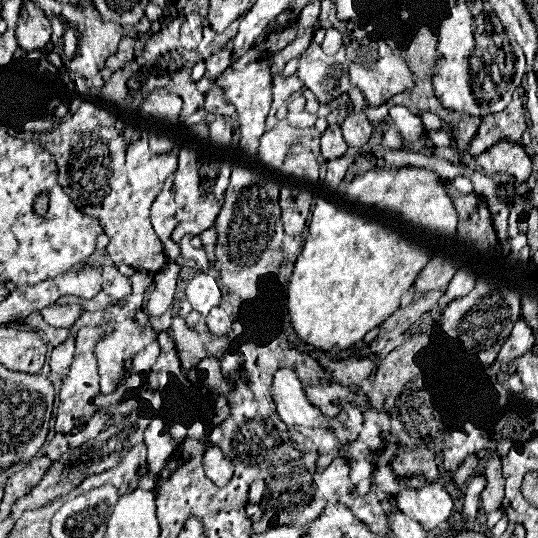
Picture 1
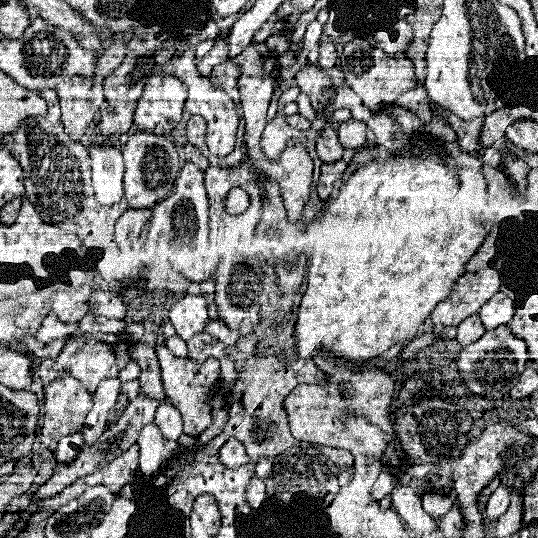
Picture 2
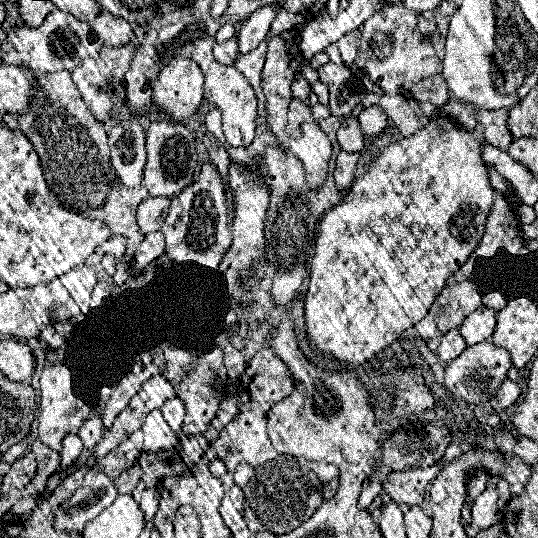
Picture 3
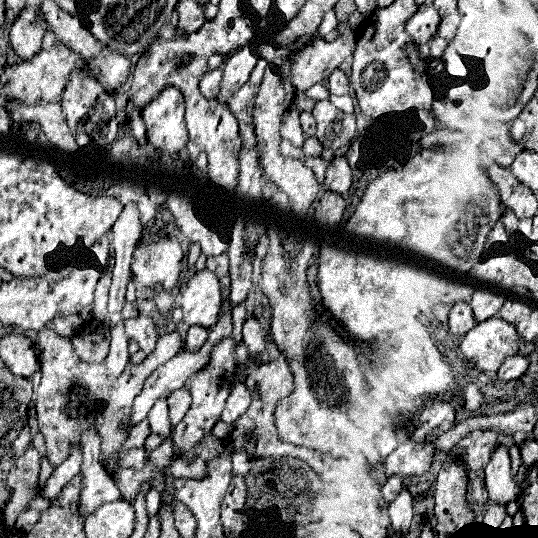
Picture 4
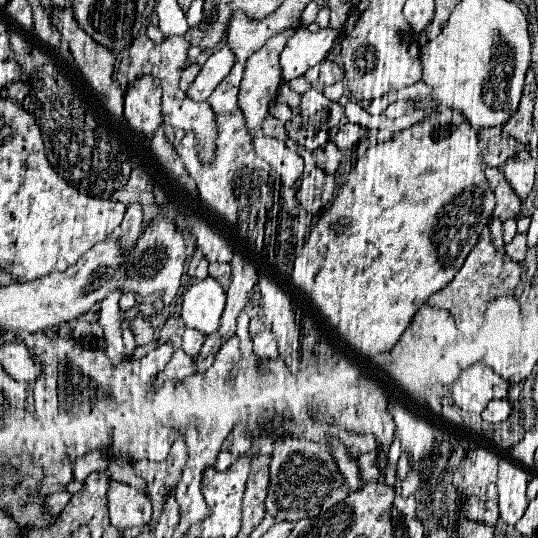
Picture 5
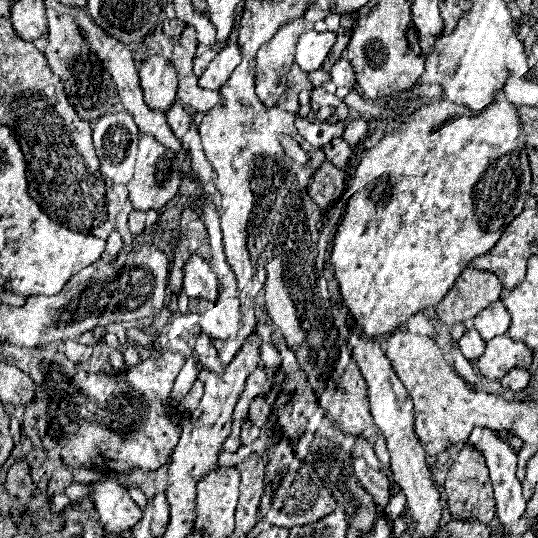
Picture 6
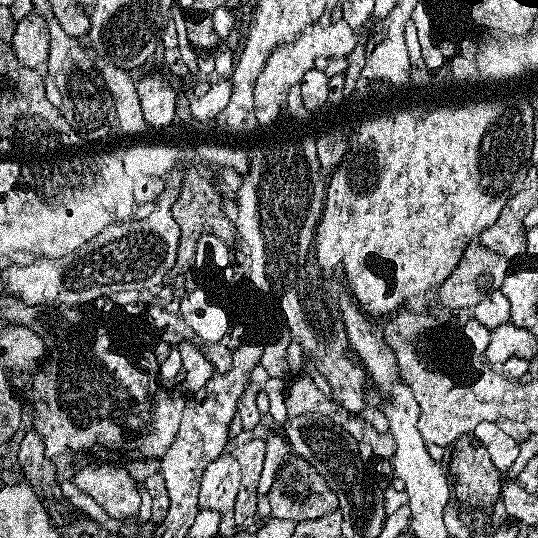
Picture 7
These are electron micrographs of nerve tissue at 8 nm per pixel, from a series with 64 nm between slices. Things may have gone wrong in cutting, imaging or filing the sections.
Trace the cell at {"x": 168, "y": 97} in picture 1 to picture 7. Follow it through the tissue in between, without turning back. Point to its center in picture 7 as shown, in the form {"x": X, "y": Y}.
{"x": 157, "y": 99}

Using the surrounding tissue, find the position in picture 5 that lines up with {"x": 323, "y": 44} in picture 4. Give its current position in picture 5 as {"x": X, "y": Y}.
{"x": 310, "y": 31}

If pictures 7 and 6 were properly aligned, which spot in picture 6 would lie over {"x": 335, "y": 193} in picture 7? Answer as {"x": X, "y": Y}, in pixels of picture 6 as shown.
{"x": 355, "y": 203}

